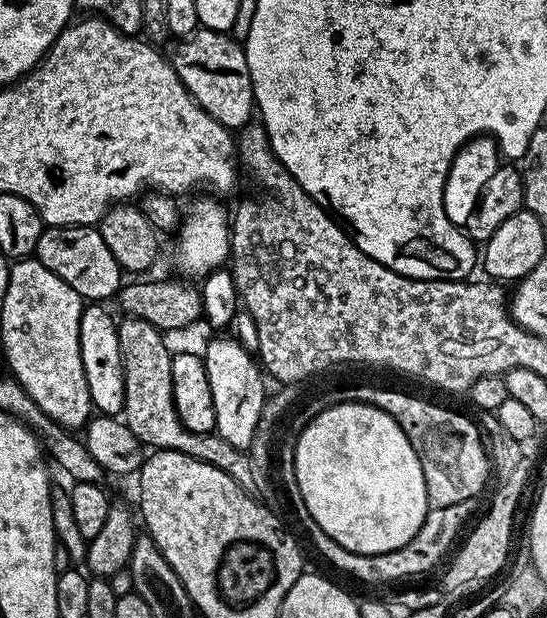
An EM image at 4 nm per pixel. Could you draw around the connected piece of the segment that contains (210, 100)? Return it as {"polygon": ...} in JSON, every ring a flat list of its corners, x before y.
{"polygon":[[198,28,180,42,171,62,196,103,224,127,237,131,252,120,255,104,244,48,229,38,233,37,226,32]]}

